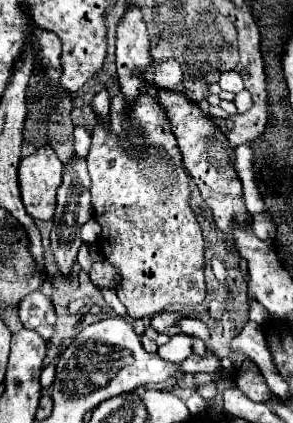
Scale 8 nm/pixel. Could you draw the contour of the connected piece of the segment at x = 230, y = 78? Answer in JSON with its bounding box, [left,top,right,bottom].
[219,71,245,93]

